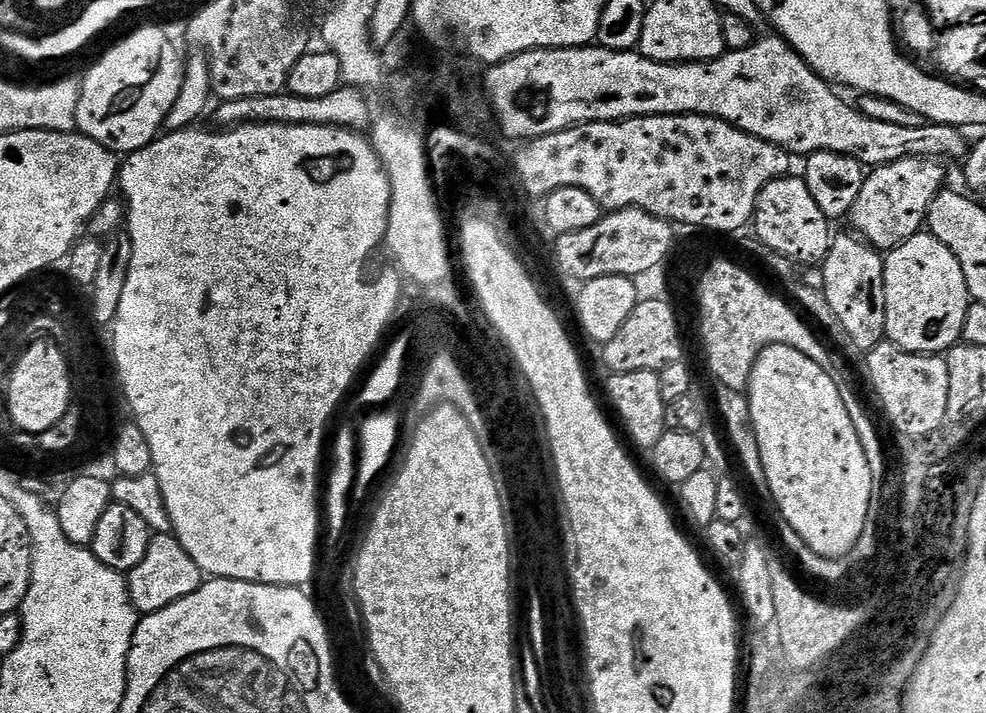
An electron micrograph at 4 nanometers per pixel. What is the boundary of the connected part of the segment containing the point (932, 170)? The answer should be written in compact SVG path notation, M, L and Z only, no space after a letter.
M907 156L898 162L881 164L873 167L868 173L866 182L862 188L862 194L858 196L858 202L854 202L850 213L850 221L856 229L873 247L882 250L899 248L901 244L916 235L925 227L928 219L928 211L936 201L936 196L945 187L944 168L939 159L927 156Z

